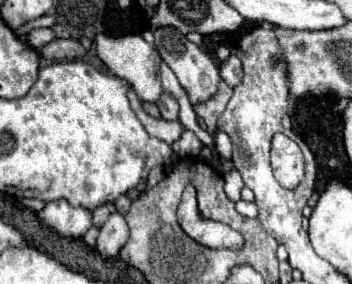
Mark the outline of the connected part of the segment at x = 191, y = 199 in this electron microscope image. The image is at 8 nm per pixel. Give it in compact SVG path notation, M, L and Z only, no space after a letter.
M188 185L182 193L177 210L178 223L188 237L210 249L238 249L244 241L242 235L228 225L207 220L196 213L196 189Z

